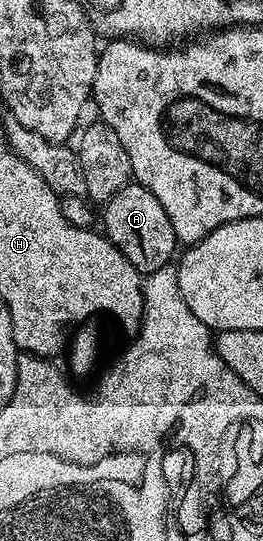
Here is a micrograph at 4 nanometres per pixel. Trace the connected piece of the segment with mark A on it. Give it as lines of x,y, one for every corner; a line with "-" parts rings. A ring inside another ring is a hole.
130,183
124,185
110,201
104,202
105,229
104,236
137,268
137,272
148,275
159,271
174,259
173,252
179,249
175,235
175,227
171,227
171,219
167,211
159,204
159,199
151,195
151,191
142,185

